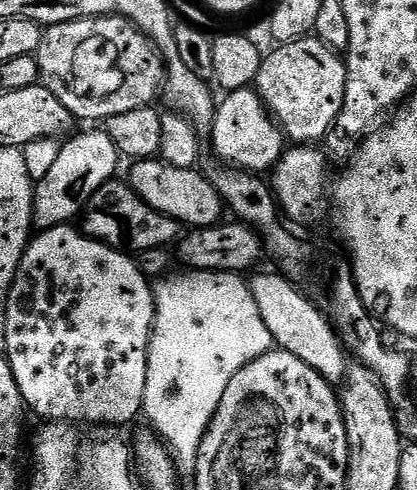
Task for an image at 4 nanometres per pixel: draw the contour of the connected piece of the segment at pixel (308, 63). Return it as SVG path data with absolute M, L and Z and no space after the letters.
M313 34L278 44L275 49L275 52L265 53L258 71L258 95L276 117L276 123L287 141L298 146L318 142L314 140L325 141L344 106L345 59Z

